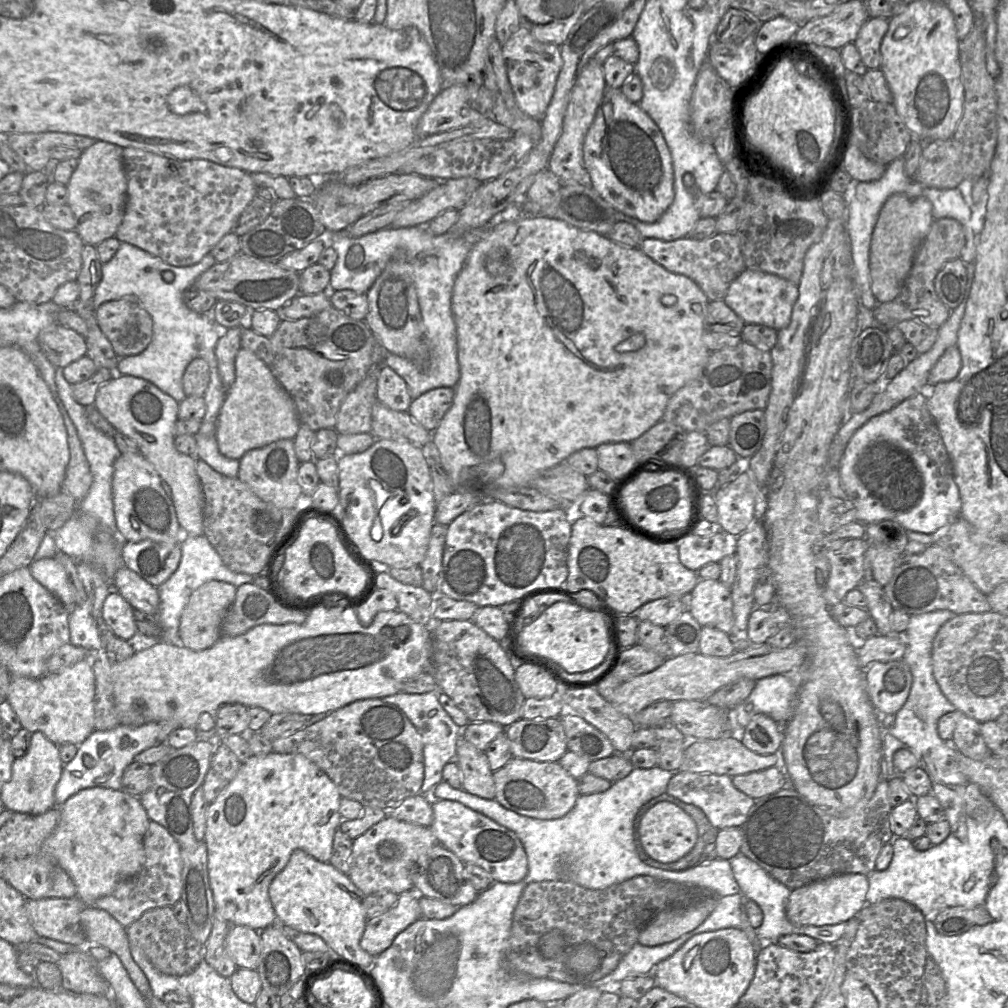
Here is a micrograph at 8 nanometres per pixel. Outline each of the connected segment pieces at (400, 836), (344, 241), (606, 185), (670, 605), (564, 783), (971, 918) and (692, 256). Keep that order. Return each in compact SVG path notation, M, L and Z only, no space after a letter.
M388 815L353 840L348 877L365 896L390 891L401 895L414 890L410 878L412 865L438 844L430 827L411 824Z
M515 205L511 208L505 209L505 211L502 213L496 214L496 216L491 221L489 221L485 227L480 229L472 229L463 234L454 233L454 231L448 231L445 234L435 236L427 231L427 225L423 225L404 228L387 227L385 229L369 233L358 238L350 237L346 232L336 232L326 235L328 236L328 243L335 249L338 256L334 267L330 270L330 291L349 289L358 294L366 294L376 279L392 262L402 266L405 272L411 277L416 287L422 321L426 329L426 338L429 344L429 359L423 364L415 364L399 355L387 353L384 359L384 365L392 368L406 381L409 394L413 400L431 389L439 387L455 388L458 384L460 379L460 367L458 362L457 331L451 309L452 292L455 280L462 270L467 256L474 244L494 224L501 220L507 220L511 219L512 217L520 216L523 216L523 213L519 209L518 205Z
M607 87L583 151L590 185L620 213L654 223L672 204L674 168L665 138L654 120L638 103L628 100L621 88Z
M664 597L647 602L634 615L639 621L649 621L666 627L685 610L686 598Z
M513 757L504 767L494 771L495 799L503 807L520 815L550 820L565 816L580 796L577 779L559 762L540 762Z
M951 907L940 911L934 918L937 932L942 936L958 936L973 926L985 925L991 921L984 907Z
M717 233L703 240L689 237L673 241L646 238L639 249L668 271L683 274L692 279L709 301L724 300L732 281L746 269L736 234Z

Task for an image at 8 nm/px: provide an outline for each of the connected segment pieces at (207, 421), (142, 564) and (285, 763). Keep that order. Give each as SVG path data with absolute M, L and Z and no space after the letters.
M120 242L111 260L102 264L101 279L92 299L93 308L97 308L106 301L131 298L137 301L152 318L153 334L150 343L137 355L121 357L115 371L117 374L148 380L174 400L181 402L186 397L182 377L187 365L196 357L207 362L210 380L203 395L206 412L201 420L198 434L212 435L215 435L217 418L225 399L225 388L215 356L215 346L222 329L216 325L209 314L190 310L182 300L182 293L193 286L195 280L215 263L213 255L206 254L195 264L177 267L130 243Z
M123 541L121 556L126 567L158 587L178 568L181 542Z
M272 752L264 756L253 755L242 762L236 777L210 803L207 812L204 841L215 910L231 926L246 926L259 933L278 924L268 893L271 882L284 869L296 849L305 851L320 862L330 862L334 835L343 820L341 800L342 796L330 777L302 754Z

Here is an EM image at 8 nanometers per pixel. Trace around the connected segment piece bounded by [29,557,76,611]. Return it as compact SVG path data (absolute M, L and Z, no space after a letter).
M55 557L33 561L29 570L33 578L55 595L69 611L76 606L73 585L64 566Z

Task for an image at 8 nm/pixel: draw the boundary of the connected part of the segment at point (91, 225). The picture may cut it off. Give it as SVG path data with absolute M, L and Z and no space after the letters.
M96 141L83 150L66 188L67 204L76 219L75 231L84 244L97 246L115 236L123 219L126 202L127 177L123 148L109 142Z

